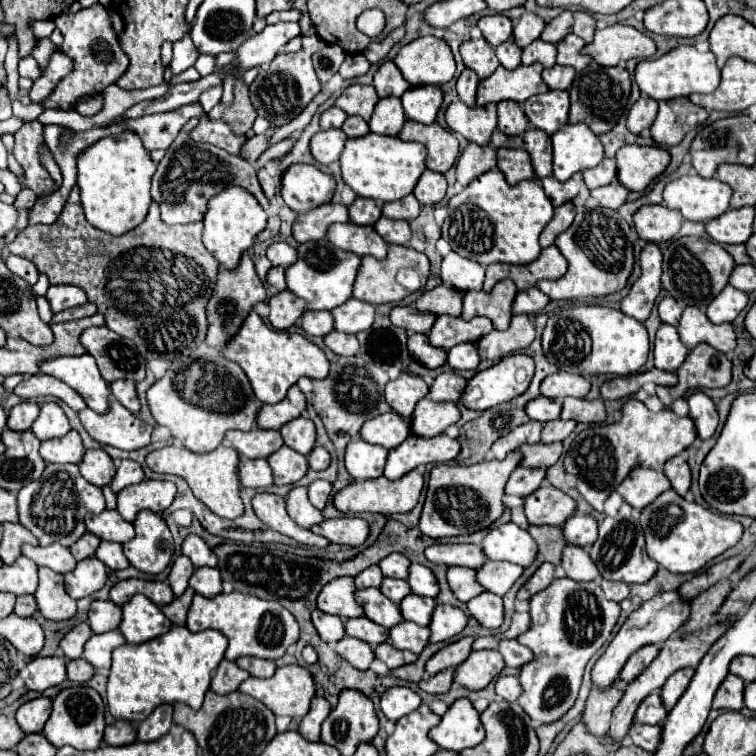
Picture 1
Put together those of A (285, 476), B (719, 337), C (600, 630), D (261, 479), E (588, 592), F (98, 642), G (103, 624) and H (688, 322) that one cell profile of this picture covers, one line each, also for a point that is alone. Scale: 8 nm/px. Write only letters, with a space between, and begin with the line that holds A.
A
B H
C E
D
F
G

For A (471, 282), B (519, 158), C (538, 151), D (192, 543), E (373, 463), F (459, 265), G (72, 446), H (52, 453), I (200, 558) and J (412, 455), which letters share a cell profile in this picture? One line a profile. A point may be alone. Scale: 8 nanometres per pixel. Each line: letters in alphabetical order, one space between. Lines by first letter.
A F
B
C
D I
E
G H
J

